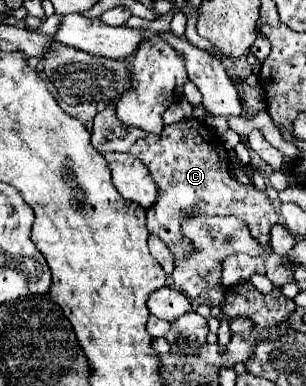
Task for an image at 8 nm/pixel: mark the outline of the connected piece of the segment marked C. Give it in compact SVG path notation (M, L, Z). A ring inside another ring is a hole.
M110 104L94 118L92 146L98 152L118 150L124 154L132 154L144 162L160 190L158 202L146 214L148 230L160 236L176 258L194 252L190 240L186 240L180 232L180 222L184 218L202 214L236 216L248 224L252 236L260 244L270 242L270 228L280 222L266 192L260 192L254 186L244 186L234 178L220 136L212 128L204 126L202 120L190 118L174 122L164 126L160 134L148 134L140 128L124 126L114 114L114 104Z

